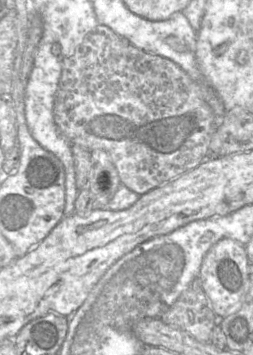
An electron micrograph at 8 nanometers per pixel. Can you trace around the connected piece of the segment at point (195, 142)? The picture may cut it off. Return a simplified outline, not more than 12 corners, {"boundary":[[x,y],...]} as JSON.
{"boundary":[[97,25],[54,120],[138,195],[196,168],[201,84]]}

